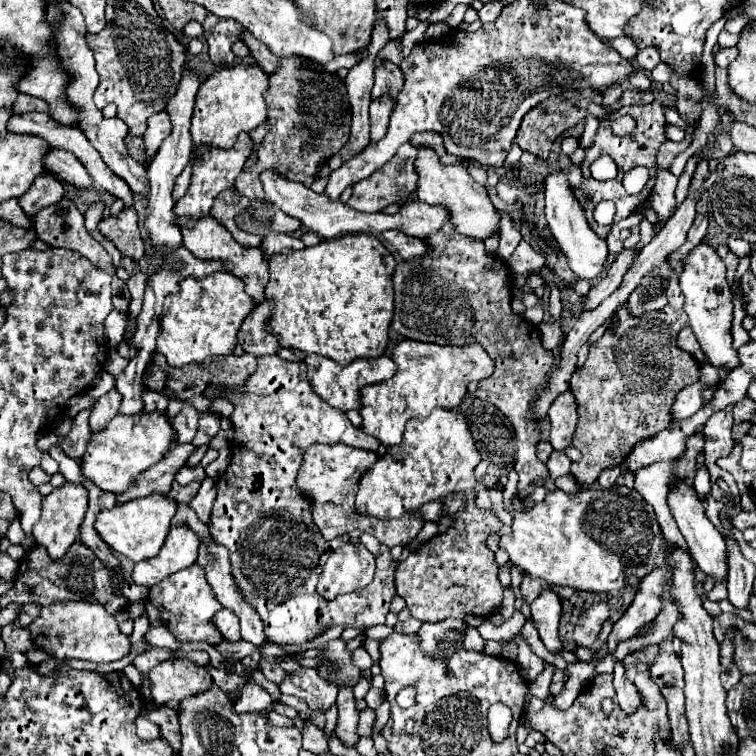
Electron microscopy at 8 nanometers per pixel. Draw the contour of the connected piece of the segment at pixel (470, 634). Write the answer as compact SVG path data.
M467 627L465 629L465 641L463 647L465 649L473 649L473 651L481 651L485 645L485 639L479 635L479 631L475 627Z

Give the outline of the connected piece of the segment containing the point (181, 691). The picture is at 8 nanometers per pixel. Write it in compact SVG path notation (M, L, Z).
M169 659L149 671L153 701L157 705L165 705L167 701L183 701L185 697L195 697L197 693L205 693L205 689L213 687L211 675L197 667L189 659Z

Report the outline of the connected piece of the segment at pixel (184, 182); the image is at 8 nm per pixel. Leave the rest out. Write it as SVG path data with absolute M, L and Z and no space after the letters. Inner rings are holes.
M187 165L185 169L183 169L183 173L177 177L177 181L175 181L175 187L173 187L173 199L177 201L183 193L185 193L185 189L189 187L189 177L191 177L191 165Z

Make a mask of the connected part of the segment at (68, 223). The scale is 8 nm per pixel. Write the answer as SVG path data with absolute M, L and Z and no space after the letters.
M61 199L57 205L49 205L45 209L41 209L35 217L35 229L37 229L37 235L39 239L47 241L49 245L53 247L67 247L67 249L75 249L79 251L83 257L87 257L95 267L111 273L115 277L115 267L111 263L111 257L109 253L103 249L101 243L97 243L89 231L85 229L85 219L83 219L83 213L75 207L75 203L71 199Z

